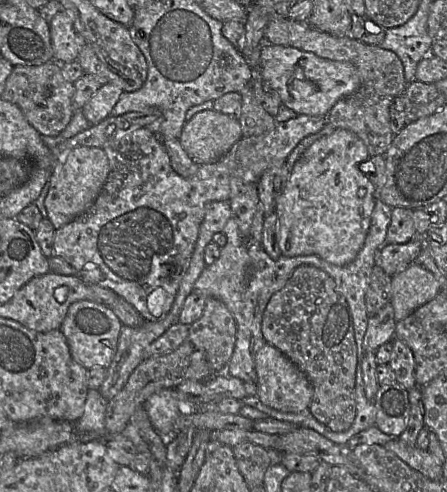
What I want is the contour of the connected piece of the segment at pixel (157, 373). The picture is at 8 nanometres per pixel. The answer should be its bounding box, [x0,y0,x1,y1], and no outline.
[105,297,237,436]

